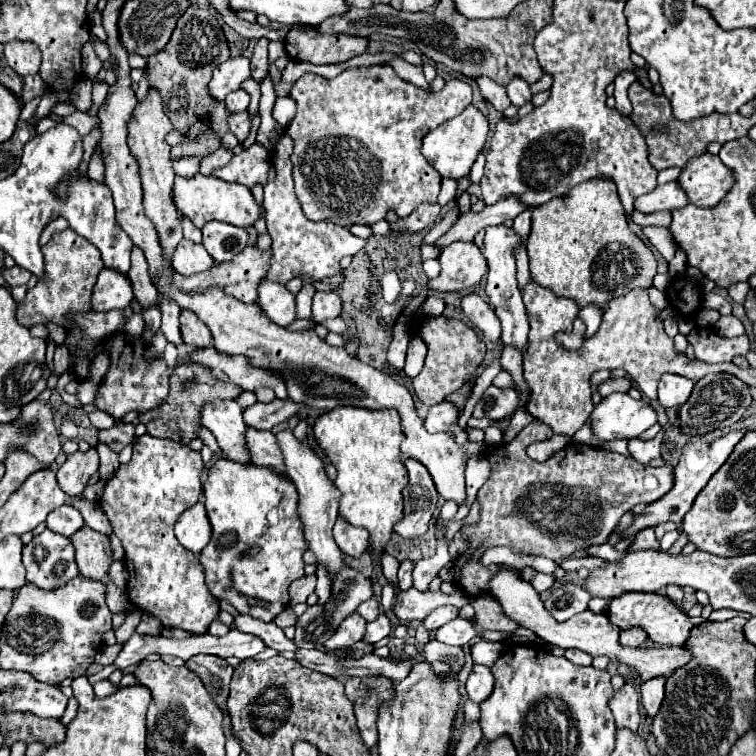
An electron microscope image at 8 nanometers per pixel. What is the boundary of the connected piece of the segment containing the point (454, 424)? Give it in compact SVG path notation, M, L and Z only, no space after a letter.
M443 401L443 403L433 405L429 409L429 415L425 419L425 427L431 433L439 433L439 431L451 433L455 443L465 445L469 441L469 437L467 437L467 431L459 425L459 415L461 415L461 409L455 403Z

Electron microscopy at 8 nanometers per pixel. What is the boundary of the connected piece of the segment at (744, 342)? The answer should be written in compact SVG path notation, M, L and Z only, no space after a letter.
M695 327L687 335L687 339L695 349L695 357L705 363L731 363L733 357L737 355L745 357L749 353L747 335L725 339L725 337L719 337L713 329Z

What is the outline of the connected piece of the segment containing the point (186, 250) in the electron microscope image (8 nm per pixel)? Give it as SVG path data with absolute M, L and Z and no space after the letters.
M183 239L177 247L177 251L173 253L171 265L181 275L195 275L195 273L203 273L203 271L211 269L215 265L215 261L211 259L211 255L207 253L207 249L203 245L195 245L195 243Z

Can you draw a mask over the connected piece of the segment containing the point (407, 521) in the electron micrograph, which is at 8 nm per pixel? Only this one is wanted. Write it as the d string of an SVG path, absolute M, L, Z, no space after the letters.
M407 459L405 461L405 467L409 471L409 485L403 491L403 505L405 505L403 513L405 513L405 517L403 517L401 523L395 525L395 533L399 533L405 539L417 539L417 537L425 535L427 529L429 529L429 521L431 521L431 517L433 517L433 513L437 509L439 493L435 491L435 483L431 483L429 471L419 461Z

